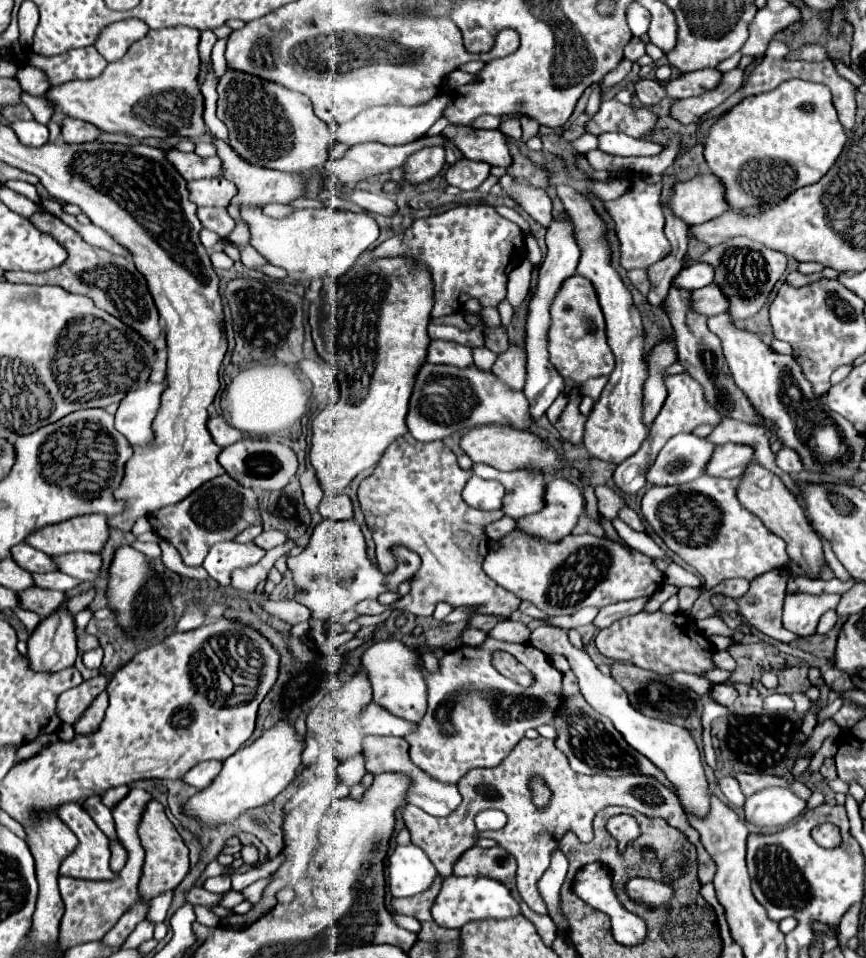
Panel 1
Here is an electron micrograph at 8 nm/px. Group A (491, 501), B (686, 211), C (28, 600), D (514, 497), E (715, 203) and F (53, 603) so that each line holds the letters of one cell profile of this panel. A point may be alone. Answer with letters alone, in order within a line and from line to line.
A
B E
C F
D

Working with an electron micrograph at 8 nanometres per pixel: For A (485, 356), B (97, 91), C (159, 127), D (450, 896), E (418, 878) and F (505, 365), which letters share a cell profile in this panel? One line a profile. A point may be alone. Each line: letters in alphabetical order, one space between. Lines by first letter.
A
B C
D
E
F

